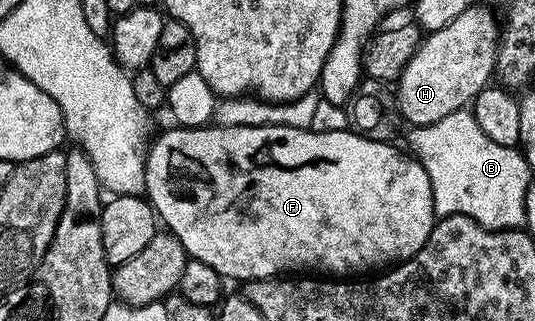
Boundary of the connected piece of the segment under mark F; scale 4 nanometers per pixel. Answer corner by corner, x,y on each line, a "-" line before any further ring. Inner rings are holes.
208,124
167,130
159,139
156,137
147,148
147,167
145,172
145,197
155,209
158,221
185,248
188,259
209,264
224,280
236,278
240,284
254,282
257,278
287,276
292,272
318,272
323,276
367,276
372,272
383,272
388,268
409,260
429,240
429,232
436,224
437,215
433,204
433,188
423,165
410,153
401,151
395,144
377,142
365,138
350,129
337,132
317,132
302,130
292,126
238,126
225,128

